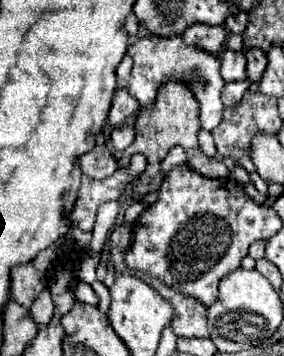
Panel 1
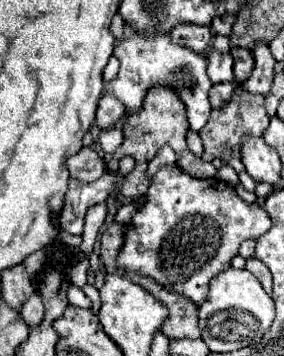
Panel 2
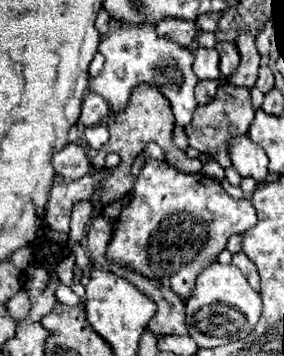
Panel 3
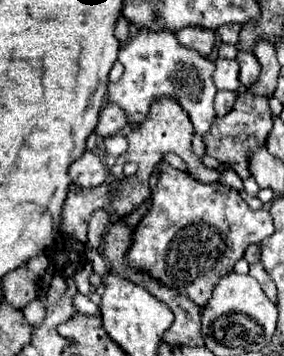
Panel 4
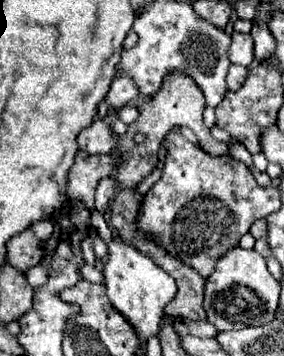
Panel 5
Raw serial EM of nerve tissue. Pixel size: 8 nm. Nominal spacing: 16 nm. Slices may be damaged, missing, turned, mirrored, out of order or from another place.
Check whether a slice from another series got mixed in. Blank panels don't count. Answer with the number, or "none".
none

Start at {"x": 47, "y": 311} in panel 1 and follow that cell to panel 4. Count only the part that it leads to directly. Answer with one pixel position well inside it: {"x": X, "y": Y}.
{"x": 35, "y": 312}

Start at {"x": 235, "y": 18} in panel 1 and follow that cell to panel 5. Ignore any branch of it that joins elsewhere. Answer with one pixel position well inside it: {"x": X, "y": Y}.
{"x": 246, "y": 9}

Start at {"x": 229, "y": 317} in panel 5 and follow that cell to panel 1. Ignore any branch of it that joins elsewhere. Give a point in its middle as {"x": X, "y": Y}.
{"x": 248, "y": 312}

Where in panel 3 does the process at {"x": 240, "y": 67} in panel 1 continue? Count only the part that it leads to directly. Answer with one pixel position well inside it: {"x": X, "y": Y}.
{"x": 206, "y": 61}

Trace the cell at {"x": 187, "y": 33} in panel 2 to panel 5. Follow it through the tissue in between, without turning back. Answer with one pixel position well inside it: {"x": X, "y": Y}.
{"x": 218, "y": 12}

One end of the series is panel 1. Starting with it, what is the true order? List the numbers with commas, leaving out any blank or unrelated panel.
1, 2, 3, 4, 5

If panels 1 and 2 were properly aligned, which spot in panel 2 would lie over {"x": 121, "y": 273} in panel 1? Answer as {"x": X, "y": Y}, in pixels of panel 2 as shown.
{"x": 111, "y": 275}

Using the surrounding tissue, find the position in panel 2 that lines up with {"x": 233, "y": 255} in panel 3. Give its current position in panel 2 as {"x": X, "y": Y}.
{"x": 247, "y": 259}

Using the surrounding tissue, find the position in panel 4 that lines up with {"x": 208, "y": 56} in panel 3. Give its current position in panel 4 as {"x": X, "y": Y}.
{"x": 227, "y": 66}

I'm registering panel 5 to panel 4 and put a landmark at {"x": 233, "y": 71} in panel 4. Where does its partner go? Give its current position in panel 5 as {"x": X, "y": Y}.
{"x": 247, "y": 46}

